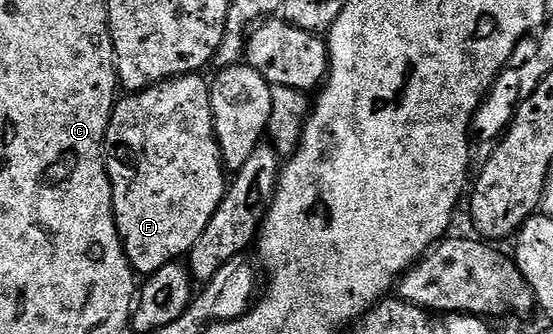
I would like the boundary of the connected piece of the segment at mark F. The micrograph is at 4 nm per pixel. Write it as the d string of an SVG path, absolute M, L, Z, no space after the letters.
M199 73L172 78L148 90L121 97L112 110L108 134L104 137L108 179L112 185L112 210L124 241L128 262L137 275L158 272L166 264L183 259L206 232L210 216L218 212L230 185L229 175L216 139L209 79Z

